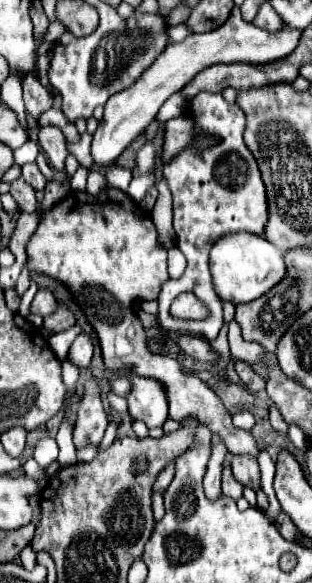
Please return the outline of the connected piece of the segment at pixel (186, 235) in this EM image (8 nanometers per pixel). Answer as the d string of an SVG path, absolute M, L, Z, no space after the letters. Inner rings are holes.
M199 93L197 97L191 99L191 117L197 123L197 129L201 133L211 133L211 135L221 135L221 143L213 145L209 149L195 149L189 147L185 149L181 155L177 155L169 165L165 165L165 179L171 187L173 193L173 225L175 225L175 235L177 235L177 247L181 249L181 253L187 257L187 269L181 275L181 279L169 279L159 293L159 311L157 311L157 327L159 327L159 337L155 339L157 345L161 345L165 349L167 345L167 335L203 335L205 339L215 339L221 325L223 325L223 301L219 299L219 295L213 289L213 281L211 281L211 271L209 271L209 249L211 245L215 245L215 241L219 241L223 235L227 233L239 233L239 231L247 231L247 233L263 233L267 221L269 221L269 209L267 209L267 191L265 191L265 183L261 179L261 171L259 165L253 157L253 153L249 151L249 147L243 141L243 111L239 107L231 107L221 95L215 93ZM191 291L195 293L203 303L207 303L207 307L211 309L211 317L205 321L179 321L173 319L169 315L169 305L171 301L185 293Z

